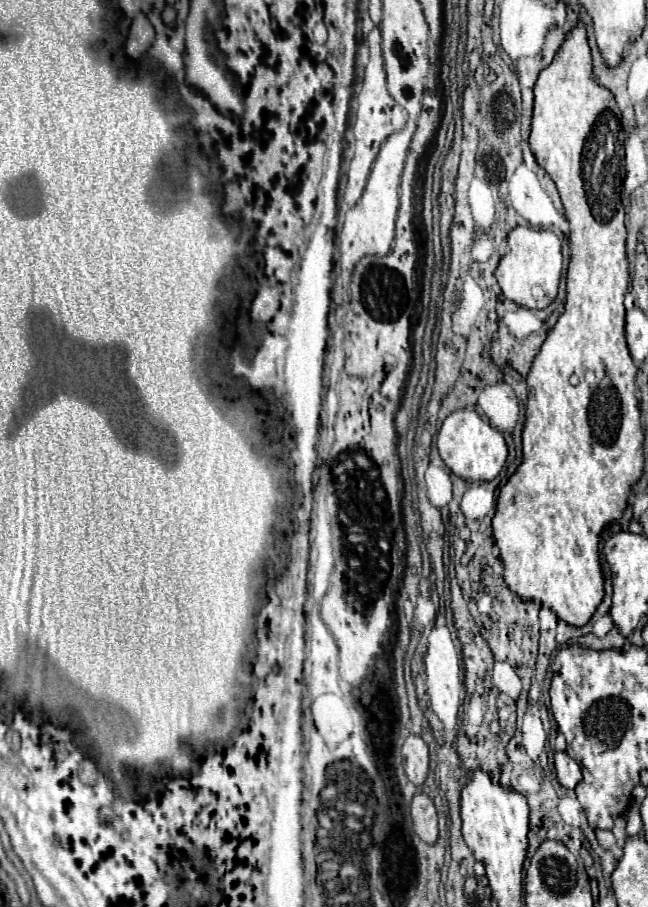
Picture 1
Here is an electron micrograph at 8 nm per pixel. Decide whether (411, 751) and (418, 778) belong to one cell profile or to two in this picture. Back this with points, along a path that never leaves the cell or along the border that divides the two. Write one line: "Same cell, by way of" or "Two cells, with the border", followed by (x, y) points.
Same cell, by way of (419, 770)

